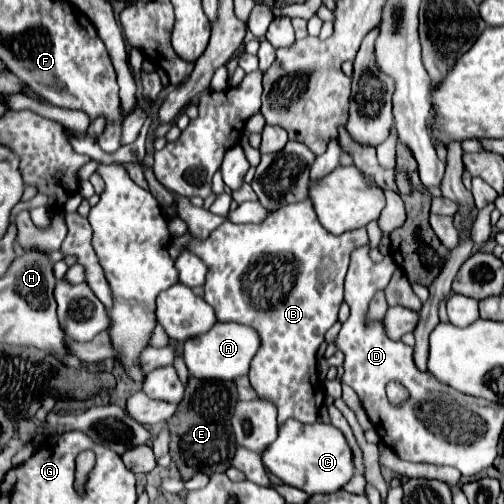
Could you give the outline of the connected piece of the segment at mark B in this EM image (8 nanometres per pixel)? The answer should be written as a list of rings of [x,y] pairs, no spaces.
[[[306,198],[270,212],[260,224],[224,222],[204,240],[194,238],[192,234],[184,234],[174,238],[170,244],[168,252],[172,258],[178,258],[180,250],[188,248],[208,266],[204,300],[214,308],[218,320],[246,324],[260,334],[262,346],[250,364],[248,378],[256,394],[278,408],[278,424],[284,424],[288,418],[312,424],[318,418],[318,410],[324,404],[324,390],[318,380],[316,350],[324,342],[326,330],[338,320],[338,308],[344,300],[344,276],[350,264],[350,254],[368,242],[366,228],[356,228],[340,236],[324,230],[316,218],[310,198]]]

